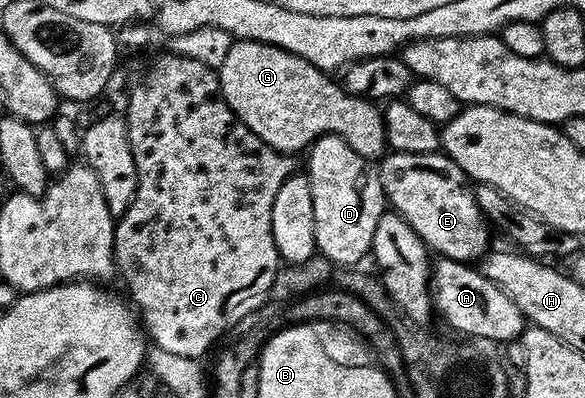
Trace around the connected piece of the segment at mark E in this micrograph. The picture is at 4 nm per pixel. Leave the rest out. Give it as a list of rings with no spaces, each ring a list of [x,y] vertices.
[[[390,150],[380,160],[379,170],[386,204],[409,223],[430,252],[472,264],[490,250],[491,227],[477,204],[471,180],[448,155]]]

